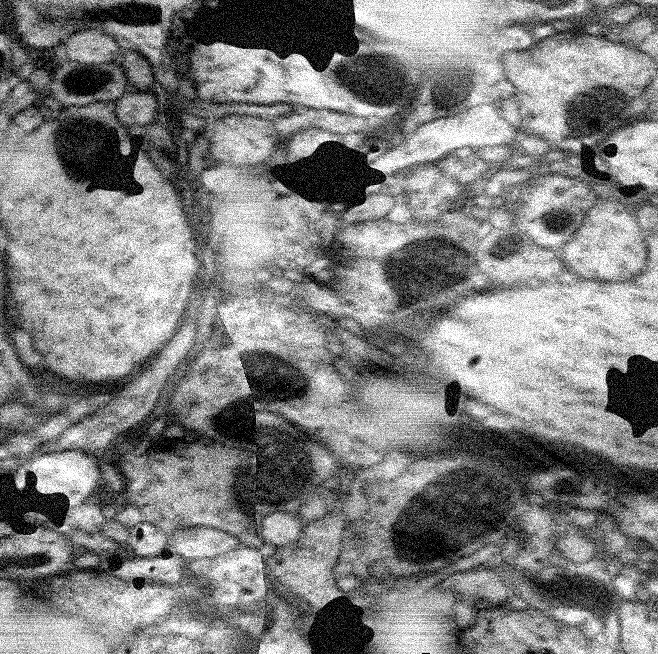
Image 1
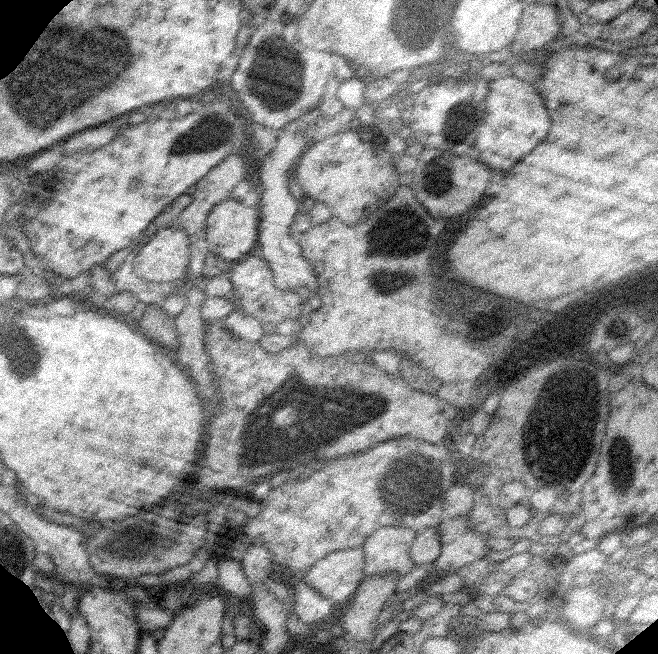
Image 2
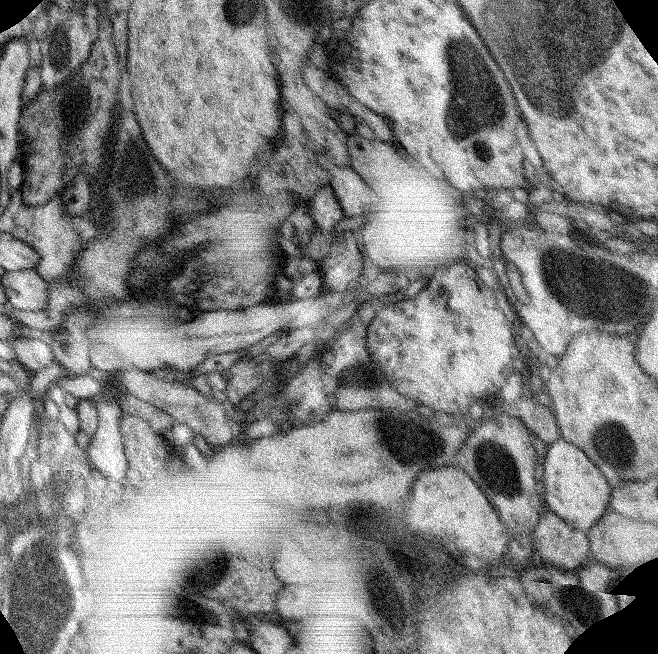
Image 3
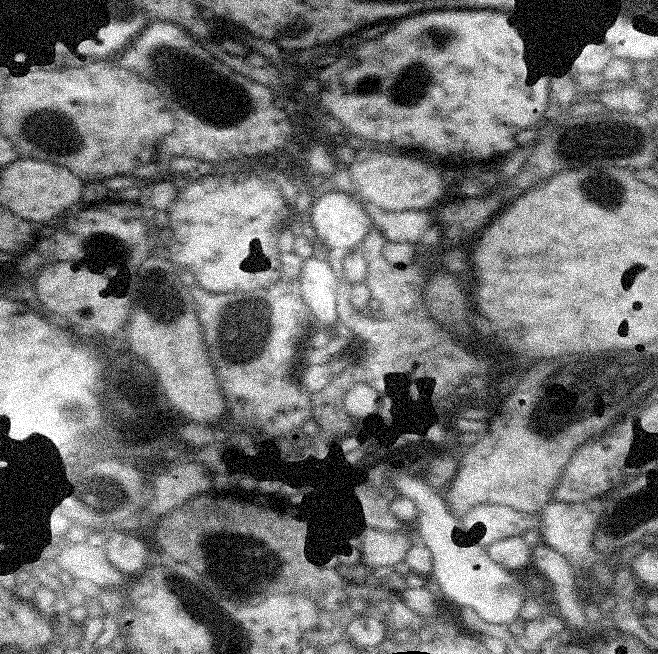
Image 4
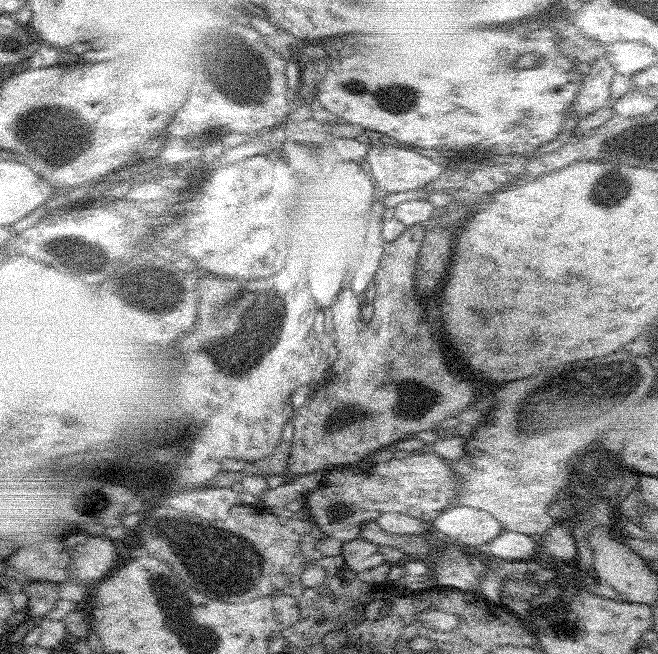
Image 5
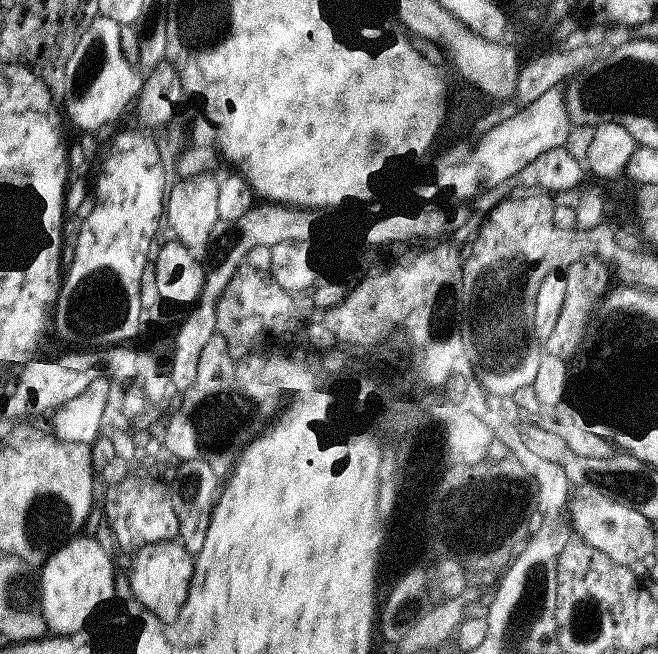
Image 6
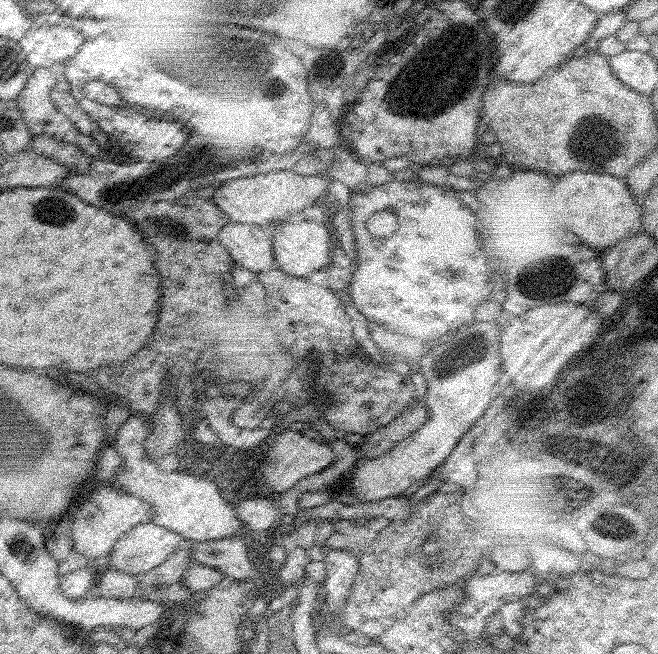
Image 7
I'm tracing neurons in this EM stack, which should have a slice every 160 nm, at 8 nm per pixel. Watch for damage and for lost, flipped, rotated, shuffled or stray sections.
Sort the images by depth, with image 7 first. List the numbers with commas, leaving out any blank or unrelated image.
7, 3, 4, 5, 2, 1, 6

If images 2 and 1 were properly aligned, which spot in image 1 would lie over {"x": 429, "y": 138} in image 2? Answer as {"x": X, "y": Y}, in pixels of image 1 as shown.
{"x": 521, "y": 220}

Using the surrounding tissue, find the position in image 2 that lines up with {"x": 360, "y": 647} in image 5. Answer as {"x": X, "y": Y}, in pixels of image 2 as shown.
{"x": 501, "y": 621}

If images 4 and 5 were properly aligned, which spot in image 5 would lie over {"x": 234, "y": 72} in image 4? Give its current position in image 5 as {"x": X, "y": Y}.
{"x": 259, "y": 43}

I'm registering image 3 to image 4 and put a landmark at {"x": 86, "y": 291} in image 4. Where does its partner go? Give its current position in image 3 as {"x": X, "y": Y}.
{"x": 482, "y": 512}

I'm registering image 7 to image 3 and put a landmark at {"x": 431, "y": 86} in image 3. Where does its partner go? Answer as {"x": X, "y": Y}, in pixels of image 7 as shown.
{"x": 190, "y": 97}

